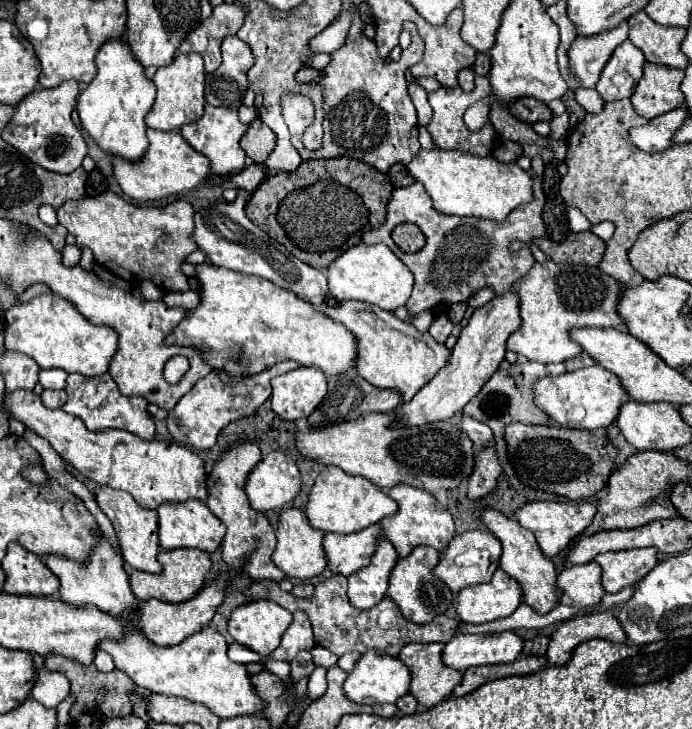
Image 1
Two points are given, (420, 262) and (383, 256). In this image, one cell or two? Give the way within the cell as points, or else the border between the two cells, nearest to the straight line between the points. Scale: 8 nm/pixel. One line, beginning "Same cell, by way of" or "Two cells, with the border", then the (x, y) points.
Two cells, with the border (361, 242), (367, 245), (387, 245), (411, 270), (414, 277), (414, 285), (411, 296), (405, 303), (405, 306)

